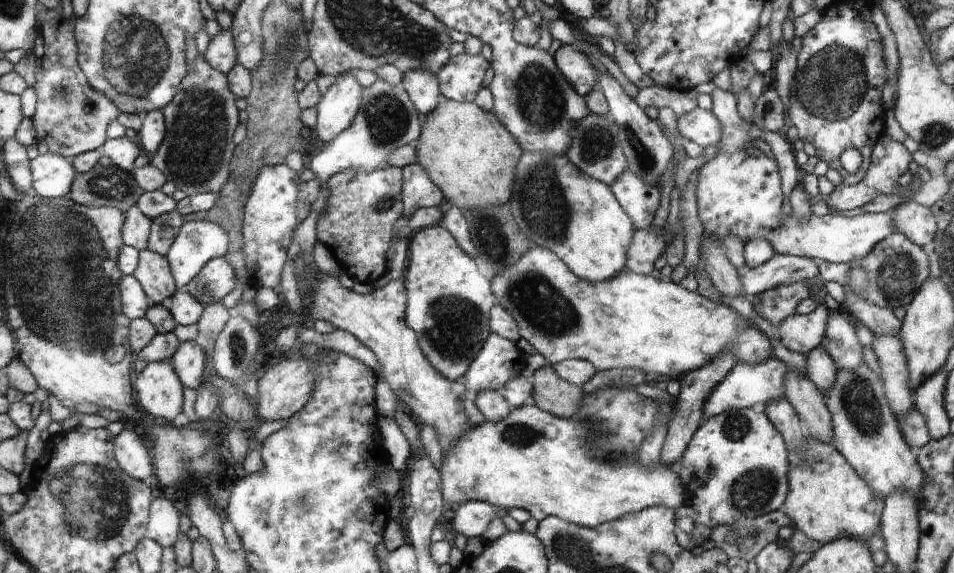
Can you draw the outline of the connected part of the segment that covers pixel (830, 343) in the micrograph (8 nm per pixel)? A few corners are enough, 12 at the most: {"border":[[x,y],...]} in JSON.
{"border":[[831,311],[820,346],[838,369],[855,371],[863,347],[855,323]]}

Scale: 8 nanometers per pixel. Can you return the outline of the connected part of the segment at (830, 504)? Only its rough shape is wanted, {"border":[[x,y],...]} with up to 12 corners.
{"border":[[835,445],[789,456],[782,506],[817,543],[866,542],[884,498]]}

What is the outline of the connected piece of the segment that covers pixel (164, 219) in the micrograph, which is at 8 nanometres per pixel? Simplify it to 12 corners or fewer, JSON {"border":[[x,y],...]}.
{"border":[[176,209],[154,220],[149,248],[168,256],[187,223]]}

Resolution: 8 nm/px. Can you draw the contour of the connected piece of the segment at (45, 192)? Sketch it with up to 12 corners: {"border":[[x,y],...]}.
{"border":[[49,151],[31,163],[37,194],[70,196],[74,160]]}

